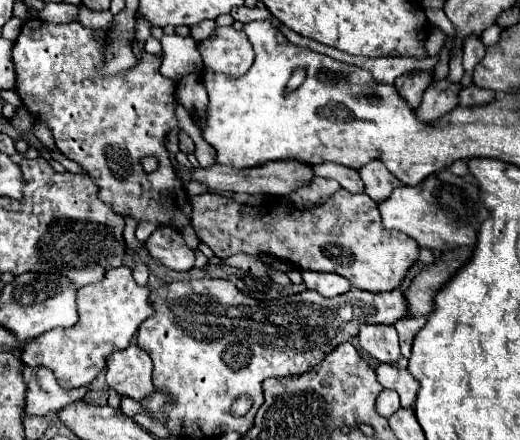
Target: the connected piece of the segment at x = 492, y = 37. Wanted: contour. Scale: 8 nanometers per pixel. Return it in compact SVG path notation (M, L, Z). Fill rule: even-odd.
M494 24L482 33L480 37L481 41L486 47L496 44L499 41L503 30L504 28Z

